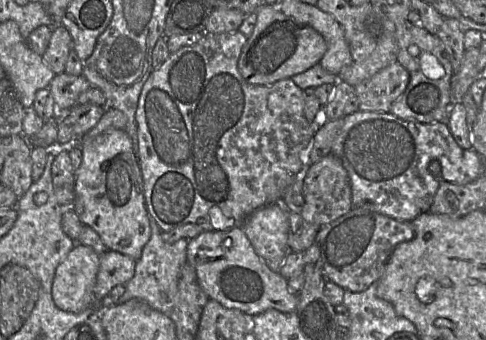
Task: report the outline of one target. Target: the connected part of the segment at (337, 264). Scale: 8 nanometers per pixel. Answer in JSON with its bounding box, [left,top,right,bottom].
[315,208,413,292]

